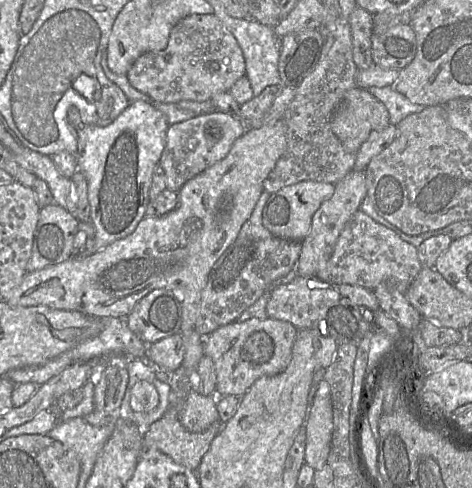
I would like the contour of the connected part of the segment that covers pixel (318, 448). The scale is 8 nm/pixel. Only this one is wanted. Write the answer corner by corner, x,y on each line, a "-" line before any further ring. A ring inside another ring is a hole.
322,380
318,384
306,426
305,463
314,470
322,469
327,462
333,428
330,386

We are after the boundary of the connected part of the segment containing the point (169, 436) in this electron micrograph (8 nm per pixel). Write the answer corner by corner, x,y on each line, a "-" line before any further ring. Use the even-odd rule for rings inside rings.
171,405
145,432
143,450
157,449
176,463
197,471
211,442
222,427
219,420
202,432
188,431
179,420
177,407

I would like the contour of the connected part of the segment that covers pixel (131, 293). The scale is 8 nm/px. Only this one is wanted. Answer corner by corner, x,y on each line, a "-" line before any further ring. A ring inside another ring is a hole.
283,119
278,120
276,123
269,126
264,126
255,129
246,129
245,133
234,142
232,148
230,149
229,153
224,159
218,161
217,163
210,166
202,173
190,179
181,187
181,189
177,192
178,205
175,209
162,216
144,217
132,234
123,239
111,243
107,247
96,251
94,254
90,256
71,257
67,261
62,262
60,264
49,266
35,272
28,272
24,276
21,283
9,294
5,302
10,306
19,306
19,307
46,306
51,309
78,311
94,318
108,318
108,317
126,318
129,315
129,313
134,309
136,303
151,291
157,289
170,290
174,293
174,295
181,303
182,321
179,333
182,336
184,345
184,357
182,364
183,367
185,367
187,370
191,370
192,375
195,371
197,371
200,359
204,355
204,342
202,336
199,335
199,333
196,330
196,320
199,314
199,306
202,291
204,290
207,284
209,273
213,268
214,264
222,256
222,254
238,238
238,234
242,225
250,217
258,198
260,197
262,191
264,191
263,189
264,180
268,177
268,175
274,169
277,161
286,151
286,146
287,146
287,137

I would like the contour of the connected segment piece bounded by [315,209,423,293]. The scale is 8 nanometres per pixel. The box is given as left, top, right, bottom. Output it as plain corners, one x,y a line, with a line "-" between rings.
359,209
345,225
330,259
316,274
315,279
373,290
384,279
393,278
396,281
396,289
406,293
422,268
414,245
404,241
394,231
379,224

